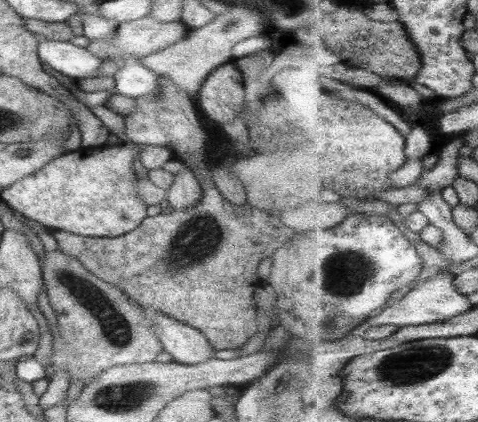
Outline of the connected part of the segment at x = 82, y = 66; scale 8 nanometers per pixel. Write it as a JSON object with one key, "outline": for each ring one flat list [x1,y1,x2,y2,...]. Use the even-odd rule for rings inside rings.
{"outline":[[45,39,38,42,39,60,55,71,77,80,96,77,101,60,87,48,78,47,68,41]]}

